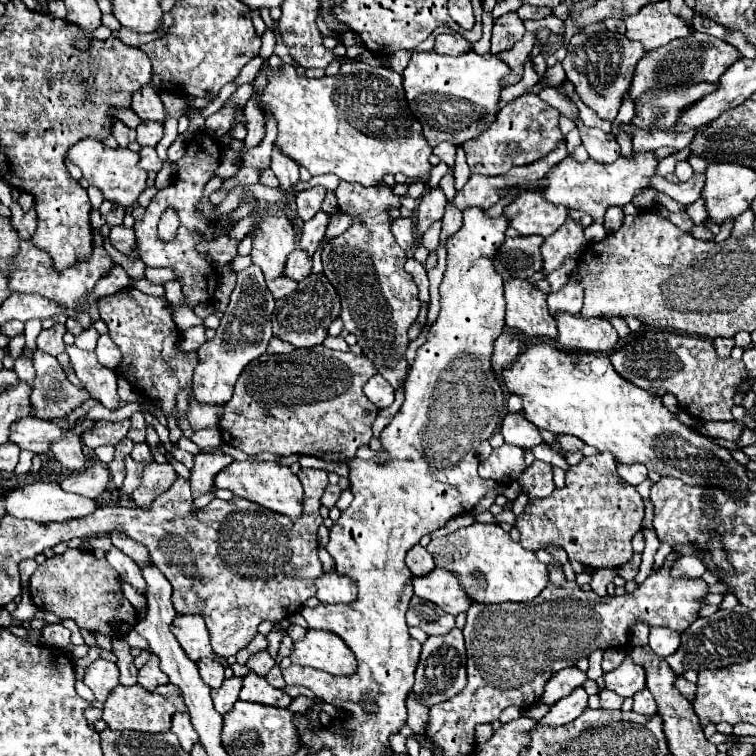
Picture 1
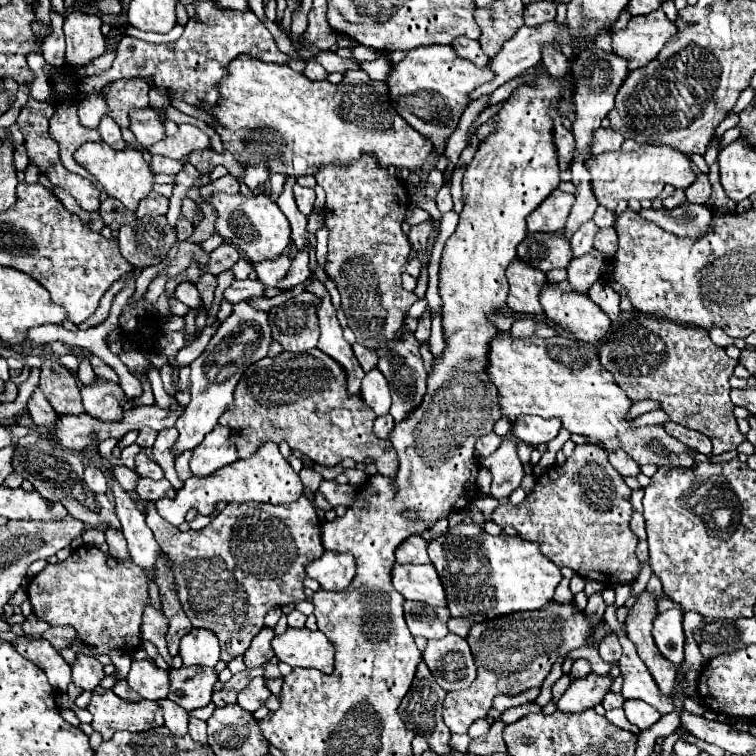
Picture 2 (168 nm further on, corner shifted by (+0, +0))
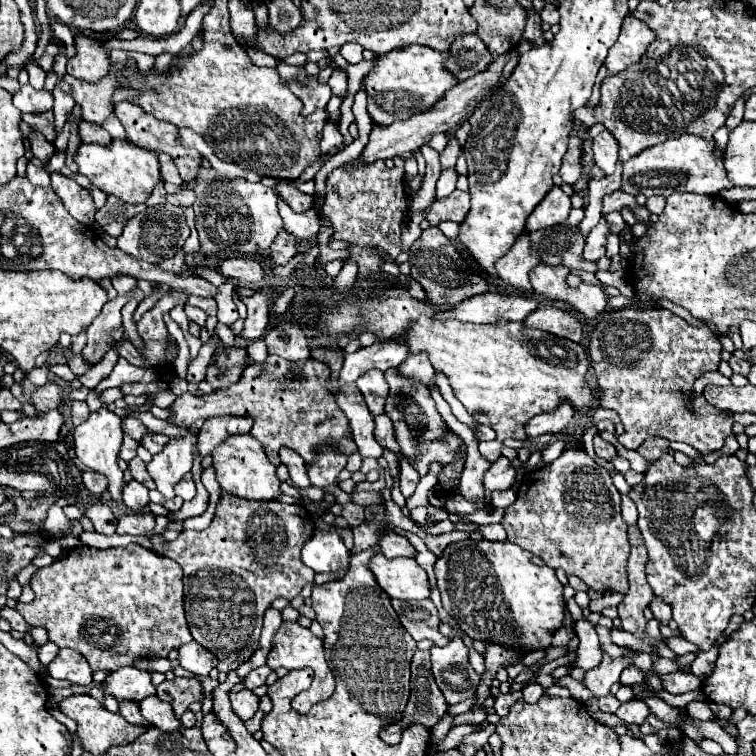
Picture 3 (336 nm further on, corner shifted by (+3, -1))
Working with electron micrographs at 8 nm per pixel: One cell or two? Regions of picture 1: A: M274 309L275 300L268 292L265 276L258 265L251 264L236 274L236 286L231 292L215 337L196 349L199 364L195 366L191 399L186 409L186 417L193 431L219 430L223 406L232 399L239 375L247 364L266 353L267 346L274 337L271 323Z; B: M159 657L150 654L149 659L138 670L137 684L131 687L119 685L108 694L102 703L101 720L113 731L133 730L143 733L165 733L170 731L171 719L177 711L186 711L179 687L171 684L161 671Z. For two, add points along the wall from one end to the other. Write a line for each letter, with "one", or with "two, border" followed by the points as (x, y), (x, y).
A: two, border (191, 399), (200, 404), (222, 407)
B: two, border (169, 683), (161, 684), (152, 691), (147, 691), (140, 684), (137, 684)

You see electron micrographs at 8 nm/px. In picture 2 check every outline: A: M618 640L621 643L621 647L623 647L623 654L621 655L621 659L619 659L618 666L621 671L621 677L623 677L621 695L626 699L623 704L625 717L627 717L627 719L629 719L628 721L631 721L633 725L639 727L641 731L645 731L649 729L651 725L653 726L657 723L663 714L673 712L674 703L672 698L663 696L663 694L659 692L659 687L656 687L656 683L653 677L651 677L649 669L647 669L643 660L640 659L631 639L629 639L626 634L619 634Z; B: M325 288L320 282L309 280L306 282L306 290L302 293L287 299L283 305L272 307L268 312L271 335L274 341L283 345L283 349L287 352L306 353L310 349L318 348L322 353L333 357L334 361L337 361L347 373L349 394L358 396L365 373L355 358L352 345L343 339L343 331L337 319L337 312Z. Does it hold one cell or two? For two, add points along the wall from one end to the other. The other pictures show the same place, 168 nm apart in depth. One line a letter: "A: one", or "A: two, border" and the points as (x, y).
A: two, border (626, 700), (628, 698), (644, 700), (648, 704), (652, 704), (662, 714)
B: two, border (306, 291), (310, 291), (320, 300), (316, 307), (319, 327), (317, 347)

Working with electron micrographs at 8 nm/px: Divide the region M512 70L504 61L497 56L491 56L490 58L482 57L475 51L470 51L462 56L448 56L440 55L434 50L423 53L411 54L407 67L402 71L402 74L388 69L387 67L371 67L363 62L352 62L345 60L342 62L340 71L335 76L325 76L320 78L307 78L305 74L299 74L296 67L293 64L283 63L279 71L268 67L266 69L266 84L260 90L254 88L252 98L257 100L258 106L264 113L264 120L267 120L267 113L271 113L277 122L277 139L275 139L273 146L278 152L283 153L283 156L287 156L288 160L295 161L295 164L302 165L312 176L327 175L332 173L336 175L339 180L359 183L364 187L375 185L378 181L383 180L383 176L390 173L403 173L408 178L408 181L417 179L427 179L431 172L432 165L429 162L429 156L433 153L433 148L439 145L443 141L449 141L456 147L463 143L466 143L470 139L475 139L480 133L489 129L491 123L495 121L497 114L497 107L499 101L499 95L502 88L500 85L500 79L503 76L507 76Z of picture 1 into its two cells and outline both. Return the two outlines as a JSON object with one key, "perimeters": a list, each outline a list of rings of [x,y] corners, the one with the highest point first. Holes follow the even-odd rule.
{"perimeters":[[[[434,50],[413,52],[407,67],[402,71],[402,85],[409,110],[422,125],[423,135],[430,147],[434,148],[443,141],[449,141],[456,147],[463,146],[463,143],[475,139],[480,133],[489,129],[497,114],[499,95],[502,91],[500,79],[511,71],[497,56],[486,58],[475,51],[462,56],[440,55]]],[[[345,60],[342,62],[340,71],[335,76],[325,76],[320,78],[307,78],[305,74],[299,74],[293,64],[283,63],[279,71],[268,67],[266,69],[266,84],[260,90],[254,88],[252,98],[257,100],[258,106],[264,113],[264,120],[267,120],[267,113],[271,113],[277,122],[277,139],[275,139],[273,146],[278,152],[287,156],[288,160],[295,161],[295,164],[302,165],[312,176],[327,175],[332,173],[336,175],[339,180],[359,183],[364,187],[375,185],[378,181],[383,180],[383,176],[390,173],[403,173],[408,178],[408,181],[417,179],[427,179],[431,172],[432,165],[429,162],[429,156],[433,153],[433,148],[425,139],[422,131],[422,125],[413,116],[412,111],[409,110],[403,90],[403,77],[402,74],[388,69],[387,67],[371,67],[363,62],[352,62]]]]}

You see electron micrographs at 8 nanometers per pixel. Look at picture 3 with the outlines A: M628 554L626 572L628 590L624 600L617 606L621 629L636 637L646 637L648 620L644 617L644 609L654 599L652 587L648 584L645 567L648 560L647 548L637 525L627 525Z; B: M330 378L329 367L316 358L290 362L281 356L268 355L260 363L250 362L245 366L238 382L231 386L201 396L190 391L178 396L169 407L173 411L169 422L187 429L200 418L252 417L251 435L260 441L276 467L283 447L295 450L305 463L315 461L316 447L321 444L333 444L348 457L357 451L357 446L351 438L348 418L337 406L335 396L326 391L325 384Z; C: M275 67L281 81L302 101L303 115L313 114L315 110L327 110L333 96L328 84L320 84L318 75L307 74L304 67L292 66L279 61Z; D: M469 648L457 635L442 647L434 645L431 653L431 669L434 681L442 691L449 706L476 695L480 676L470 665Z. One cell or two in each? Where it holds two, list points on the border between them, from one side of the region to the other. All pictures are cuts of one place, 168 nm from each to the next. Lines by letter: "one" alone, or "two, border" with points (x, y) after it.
A: one
B: one
C: one
D: one

